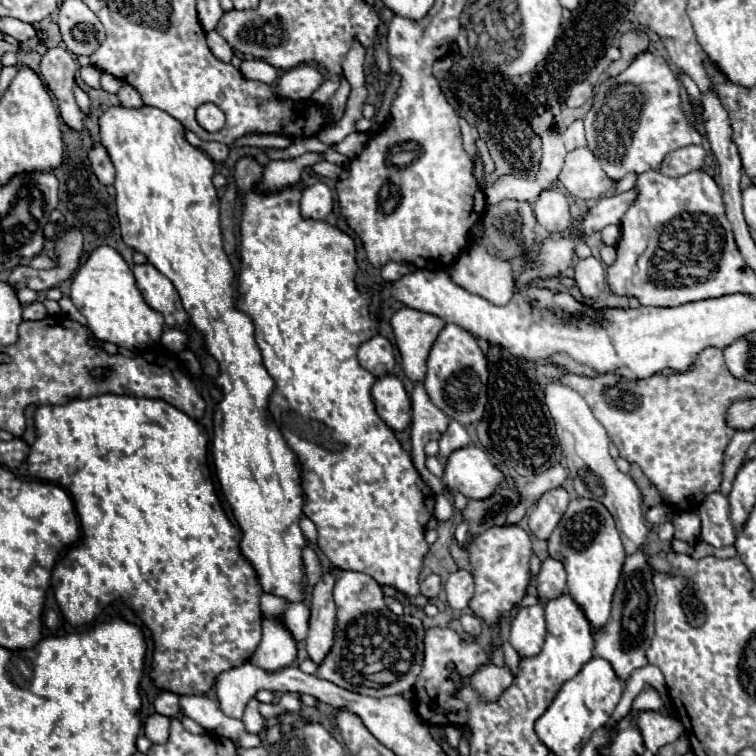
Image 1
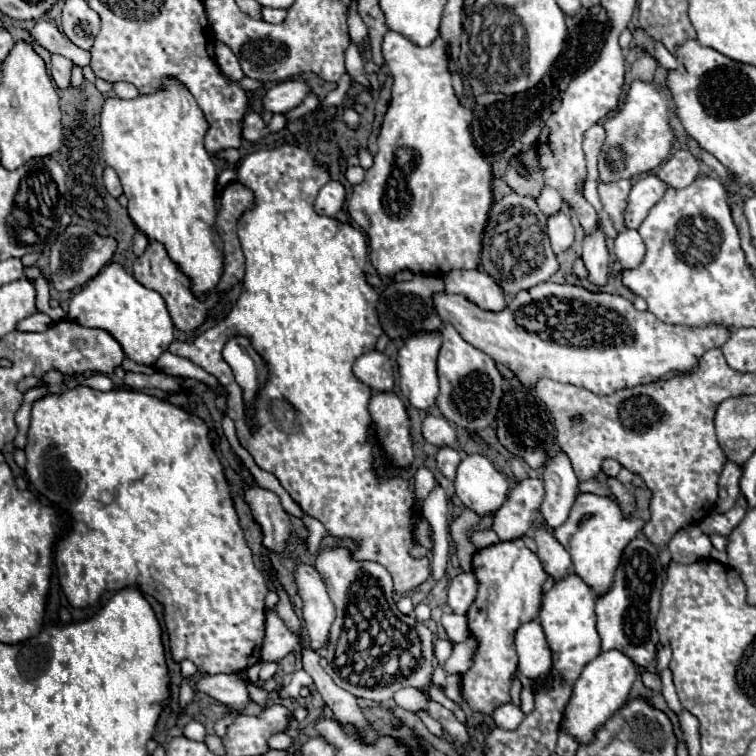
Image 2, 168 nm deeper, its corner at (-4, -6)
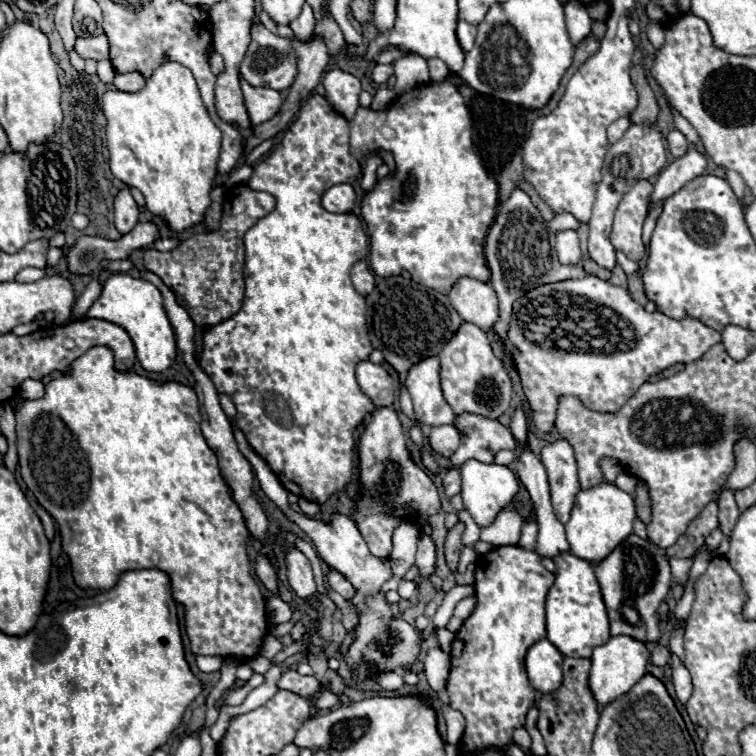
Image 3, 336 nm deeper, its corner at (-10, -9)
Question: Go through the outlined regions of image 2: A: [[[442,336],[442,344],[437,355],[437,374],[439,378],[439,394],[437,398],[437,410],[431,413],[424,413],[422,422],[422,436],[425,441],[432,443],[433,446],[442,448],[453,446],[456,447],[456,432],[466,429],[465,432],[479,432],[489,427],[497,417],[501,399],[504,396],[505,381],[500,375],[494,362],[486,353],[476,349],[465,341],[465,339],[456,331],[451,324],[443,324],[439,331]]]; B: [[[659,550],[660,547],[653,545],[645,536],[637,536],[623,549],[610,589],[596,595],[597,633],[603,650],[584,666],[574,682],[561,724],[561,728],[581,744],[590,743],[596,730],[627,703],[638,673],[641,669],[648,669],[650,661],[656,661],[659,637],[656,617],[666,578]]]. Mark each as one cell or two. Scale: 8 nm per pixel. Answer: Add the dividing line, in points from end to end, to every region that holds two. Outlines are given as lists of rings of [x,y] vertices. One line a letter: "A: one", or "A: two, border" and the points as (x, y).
A: two, border (436, 411), (447, 420), (458, 429)
B: two, border (603, 650), (610, 648), (621, 650), (640, 669)

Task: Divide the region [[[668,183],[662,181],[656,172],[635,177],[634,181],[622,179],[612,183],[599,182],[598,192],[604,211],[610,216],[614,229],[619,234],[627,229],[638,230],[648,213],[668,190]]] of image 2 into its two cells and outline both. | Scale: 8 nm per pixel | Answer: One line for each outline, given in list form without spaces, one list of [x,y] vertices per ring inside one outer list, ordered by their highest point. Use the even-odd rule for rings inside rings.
[[[656,172],[635,177],[624,210],[624,222],[627,229],[638,230],[648,213],[668,190],[668,183],[662,181]]]
[[[629,179],[607,184],[599,182],[598,192],[604,211],[610,216],[614,229],[619,234],[627,231],[624,210],[628,205],[632,185],[633,181]]]

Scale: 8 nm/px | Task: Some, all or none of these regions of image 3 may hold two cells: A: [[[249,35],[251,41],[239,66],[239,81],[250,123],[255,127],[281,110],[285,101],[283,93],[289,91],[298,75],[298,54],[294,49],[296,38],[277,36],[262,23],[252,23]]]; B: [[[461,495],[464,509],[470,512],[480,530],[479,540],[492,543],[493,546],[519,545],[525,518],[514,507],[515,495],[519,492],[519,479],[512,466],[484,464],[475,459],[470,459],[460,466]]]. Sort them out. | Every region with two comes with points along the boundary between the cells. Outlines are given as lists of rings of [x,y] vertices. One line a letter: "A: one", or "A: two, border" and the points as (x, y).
A: two, border (240, 75), (253, 86), (271, 87), (282, 93)
B: two, border (510, 507), (504, 508), (486, 527), (481, 529)

